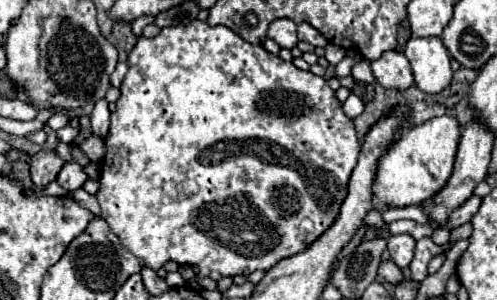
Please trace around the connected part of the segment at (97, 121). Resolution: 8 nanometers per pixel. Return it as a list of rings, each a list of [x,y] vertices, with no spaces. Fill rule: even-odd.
[[[102,99],[94,105],[90,121],[92,121],[92,133],[96,137],[104,139],[108,135],[108,129],[110,129],[110,111],[108,111],[108,101],[106,99]]]

